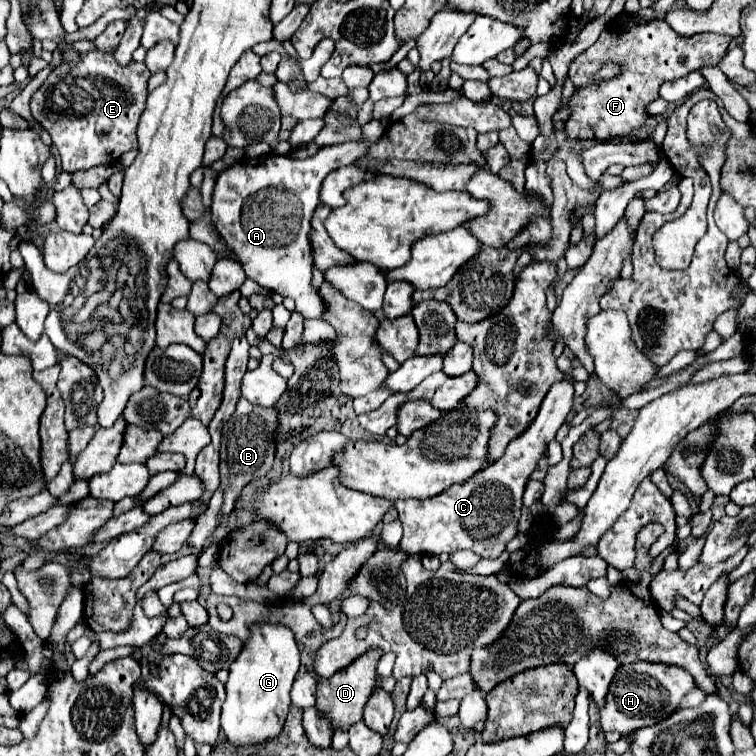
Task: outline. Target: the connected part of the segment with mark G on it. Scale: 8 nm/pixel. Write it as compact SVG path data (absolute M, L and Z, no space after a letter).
M276 623L250 625L250 639L230 665L226 701L222 705L222 729L230 743L250 745L280 735L288 709L290 687L300 669L300 649L292 629Z

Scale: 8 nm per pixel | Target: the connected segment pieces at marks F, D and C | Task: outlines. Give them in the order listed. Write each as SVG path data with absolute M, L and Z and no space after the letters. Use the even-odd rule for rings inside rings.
M628 15L616 27L616 33L612 29L606 29L590 49L580 53L580 57L572 61L568 77L580 89L570 99L572 115L566 121L566 135L576 141L594 143L644 127L648 119L646 105L658 97L660 85L664 81L670 81L670 77L684 77L704 65L716 65L726 53L730 41L732 37L716 33L702 33L684 39L676 35L664 21L638 23L632 15ZM606 59L620 63L624 67L622 75L612 81L594 85L592 75L606 63Z
M372 649L372 653L364 653L364 657L358 657L356 661L352 661L352 665L340 669L340 673L334 673L328 679L318 679L316 709L320 709L322 713L326 713L332 719L334 731L338 727L346 731L350 725L362 721L364 705L368 703L370 695L380 687L378 673L376 673L376 665L378 665L380 657L382 657L380 649Z
M556 381L556 385L552 385L552 389L546 393L534 423L508 445L504 457L488 465L488 469L476 473L476 477L464 481L464 485L452 485L438 497L424 501L396 501L394 505L404 527L400 549L408 551L410 555L440 555L458 549L470 549L484 559L500 557L506 543L516 535L518 517L522 509L522 493L528 483L528 477L534 471L536 463L546 455L546 445L556 437L556 431L566 421L572 409L572 395L572 381Z

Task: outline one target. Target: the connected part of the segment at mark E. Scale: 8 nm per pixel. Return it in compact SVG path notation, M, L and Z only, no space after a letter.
M92 51L80 55L80 65L60 63L42 87L32 95L34 119L52 133L52 143L60 153L62 171L74 173L96 165L116 163L126 151L138 147L136 127L148 97L150 71L144 63L120 65L114 55Z

